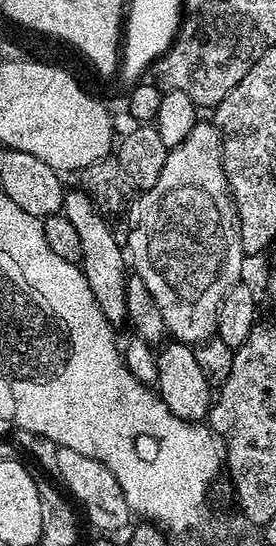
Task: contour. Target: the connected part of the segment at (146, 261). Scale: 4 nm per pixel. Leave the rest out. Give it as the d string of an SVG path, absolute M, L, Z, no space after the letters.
M206 120L196 122L181 144L168 149L165 168L161 168L157 184L142 191L132 201L125 230L125 250L130 265L134 273L145 280L153 300L157 300L157 308L161 308L168 335L176 342L206 342L217 328L217 308L221 308L221 296L229 292L232 284L240 281L242 274L239 273L245 261L239 235L239 217L231 189L227 187L227 177L223 171L223 149L219 130L214 124Z

